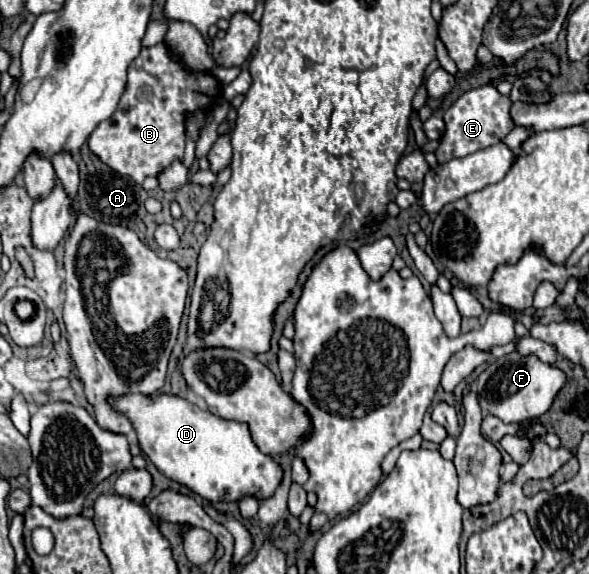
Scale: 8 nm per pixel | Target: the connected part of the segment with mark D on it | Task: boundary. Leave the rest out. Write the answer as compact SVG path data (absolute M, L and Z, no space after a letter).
M125 394L121 398L109 398L115 410L121 410L133 422L137 430L141 450L149 456L149 460L171 480L187 486L191 492L199 494L207 502L237 502L247 496L255 496L257 500L267 500L275 494L283 480L283 468L277 460L263 454L255 442L251 440L249 426L235 420L225 420L221 416L211 414L209 410L201 410L199 406L187 402L185 398L171 394L157 394L153 398L141 394Z

